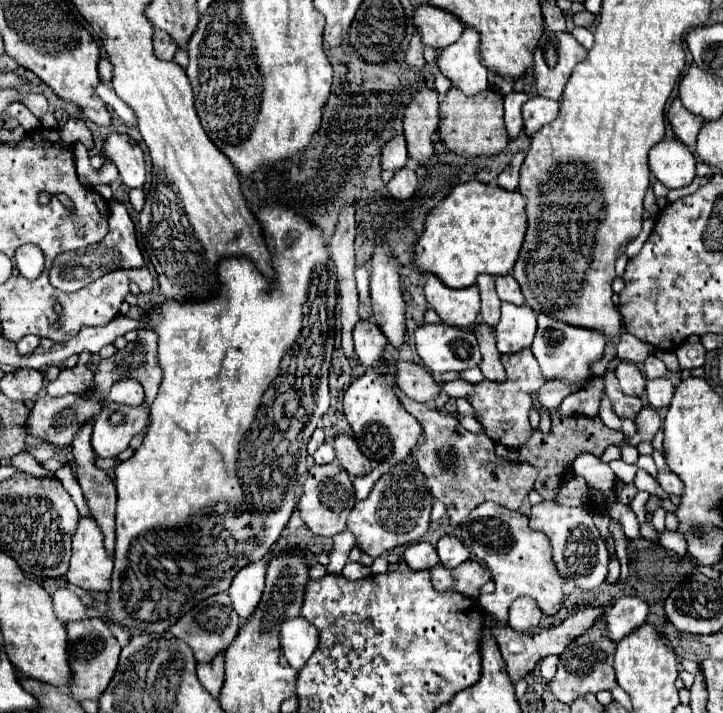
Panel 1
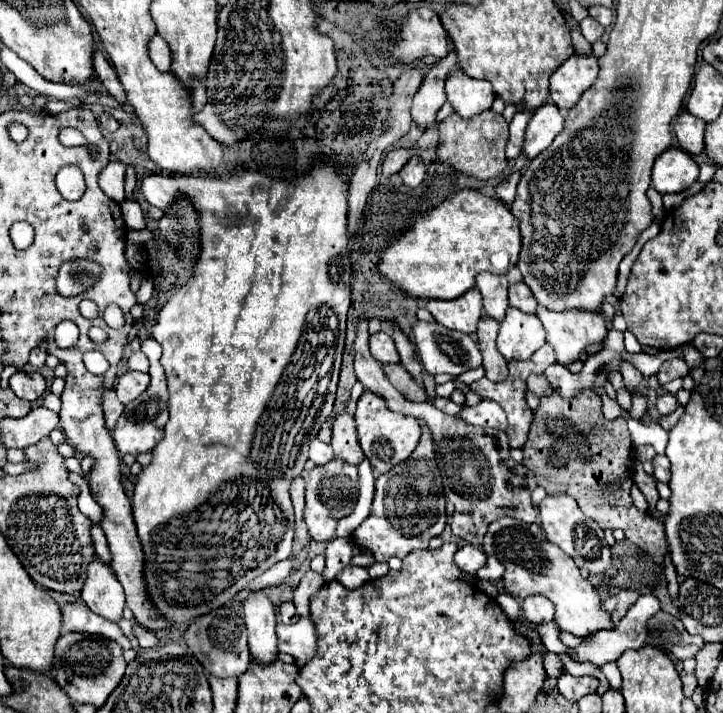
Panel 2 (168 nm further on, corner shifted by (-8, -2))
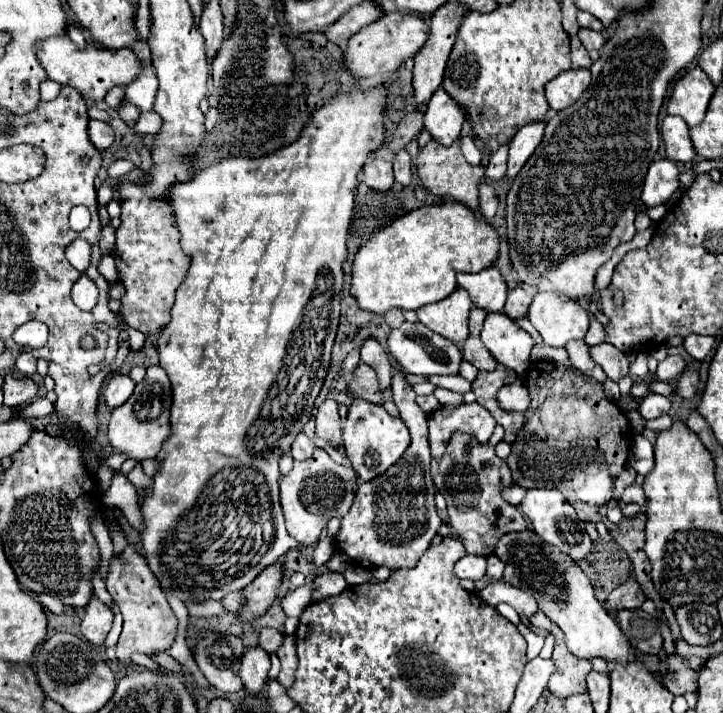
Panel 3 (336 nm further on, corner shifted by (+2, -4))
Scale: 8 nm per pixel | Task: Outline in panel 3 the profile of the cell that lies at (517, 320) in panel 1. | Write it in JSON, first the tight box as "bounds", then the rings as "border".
{"bounds":[481,313,535,375],"border":[[[487,313],[481,341],[501,365],[525,375],[535,341],[513,319],[505,313]]]}

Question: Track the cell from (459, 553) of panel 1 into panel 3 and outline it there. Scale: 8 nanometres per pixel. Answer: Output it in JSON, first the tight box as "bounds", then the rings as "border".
{"bounds":[453,555,485,581],"border":[[[465,555],[461,557],[455,567],[453,573],[459,579],[471,579],[471,581],[479,581],[485,575],[485,557],[479,555]]]}

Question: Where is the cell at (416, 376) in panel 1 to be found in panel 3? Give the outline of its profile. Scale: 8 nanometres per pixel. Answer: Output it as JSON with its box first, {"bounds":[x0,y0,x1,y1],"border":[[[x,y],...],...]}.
{"bounds":[349,363,385,405],"border":[[[365,363],[357,365],[355,379],[349,383],[349,393],[353,397],[371,401],[377,405],[383,405],[383,401],[385,401],[385,391],[381,391],[381,387],[379,387],[377,373]]]}

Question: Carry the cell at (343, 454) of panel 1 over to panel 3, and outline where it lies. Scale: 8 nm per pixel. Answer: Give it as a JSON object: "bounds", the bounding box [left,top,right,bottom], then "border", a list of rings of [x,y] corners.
{"bounds":[315,399,341,447],"border":[[[327,399],[319,405],[315,413],[317,437],[329,441],[333,447],[341,445],[341,417],[337,413],[337,403]]]}

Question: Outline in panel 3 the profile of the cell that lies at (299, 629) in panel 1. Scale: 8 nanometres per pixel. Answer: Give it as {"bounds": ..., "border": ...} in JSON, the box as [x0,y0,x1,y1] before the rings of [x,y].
{"bounds":[259,627,285,653],"border":[[[267,627],[267,629],[263,629],[261,635],[259,635],[259,645],[265,647],[267,653],[277,653],[277,651],[281,649],[283,639],[285,639],[285,635],[283,635],[281,631]]]}

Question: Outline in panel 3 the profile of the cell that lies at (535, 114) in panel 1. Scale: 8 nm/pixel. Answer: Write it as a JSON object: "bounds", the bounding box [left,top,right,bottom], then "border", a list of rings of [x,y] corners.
{"bounds":[507,119,547,179],"border":[[[545,119],[527,123],[511,139],[511,143],[509,143],[509,169],[507,169],[507,177],[509,179],[513,179],[519,173],[519,169],[525,165],[525,161],[537,149],[537,145],[543,139],[545,127],[547,127],[547,121]]]}

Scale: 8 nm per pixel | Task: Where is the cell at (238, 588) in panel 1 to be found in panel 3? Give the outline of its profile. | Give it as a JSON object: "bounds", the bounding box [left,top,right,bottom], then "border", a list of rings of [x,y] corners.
{"bounds":[239,645,269,693],"border":[[[259,645],[255,647],[245,647],[241,655],[241,667],[239,667],[239,677],[243,679],[247,691],[259,693],[265,687],[267,673],[269,673],[269,653],[261,649]]]}

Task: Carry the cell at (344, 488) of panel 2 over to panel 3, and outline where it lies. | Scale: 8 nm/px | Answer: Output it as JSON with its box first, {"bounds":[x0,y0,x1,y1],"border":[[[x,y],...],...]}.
{"bounds":[279,449,357,547],"border":[[[315,449],[311,459],[295,461],[291,473],[279,479],[279,487],[289,535],[297,543],[311,547],[319,541],[331,517],[343,517],[349,511],[357,493],[357,477],[353,467],[335,463],[325,449]]]}

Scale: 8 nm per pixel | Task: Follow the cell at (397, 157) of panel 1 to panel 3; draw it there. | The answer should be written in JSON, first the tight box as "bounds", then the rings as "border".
{"bounds":[363,157,393,191],"border":[[[375,157],[373,161],[369,161],[363,167],[363,175],[365,175],[365,183],[371,189],[379,189],[379,191],[387,191],[393,185],[393,165],[381,157]]]}

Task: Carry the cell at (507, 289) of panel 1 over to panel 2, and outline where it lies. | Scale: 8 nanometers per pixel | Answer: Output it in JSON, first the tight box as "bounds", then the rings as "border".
{"bounds":[509,283,537,313],"border":[[[517,283],[517,285],[509,287],[509,303],[511,303],[511,307],[515,307],[523,313],[535,313],[535,309],[537,309],[537,301],[525,283]]]}

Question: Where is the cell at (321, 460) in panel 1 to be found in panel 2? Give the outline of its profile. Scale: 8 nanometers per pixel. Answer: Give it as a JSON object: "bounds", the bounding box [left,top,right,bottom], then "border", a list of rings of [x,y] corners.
{"bounds":[309,439,333,465],"border":[[[319,439],[309,443],[309,461],[313,465],[323,465],[323,463],[331,461],[331,457],[333,457],[333,449],[329,443],[323,443]]]}

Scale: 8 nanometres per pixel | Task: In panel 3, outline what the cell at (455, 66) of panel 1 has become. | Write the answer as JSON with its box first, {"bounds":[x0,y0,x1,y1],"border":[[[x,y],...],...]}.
{"bounds":[425,87,465,145],"border":[[[439,87],[425,109],[425,127],[431,137],[443,145],[449,145],[461,133],[463,121],[465,111],[461,111],[461,105],[443,87]]]}

